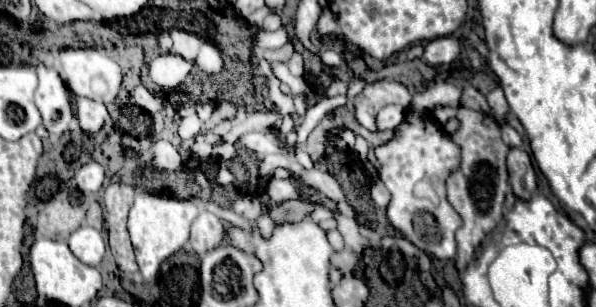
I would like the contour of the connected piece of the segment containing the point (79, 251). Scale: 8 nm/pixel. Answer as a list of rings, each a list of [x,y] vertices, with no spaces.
[[[91,226],[77,228],[69,236],[67,244],[71,244],[71,252],[75,252],[75,256],[79,256],[79,260],[83,260],[83,264],[99,266],[99,262],[105,254],[103,234]]]

